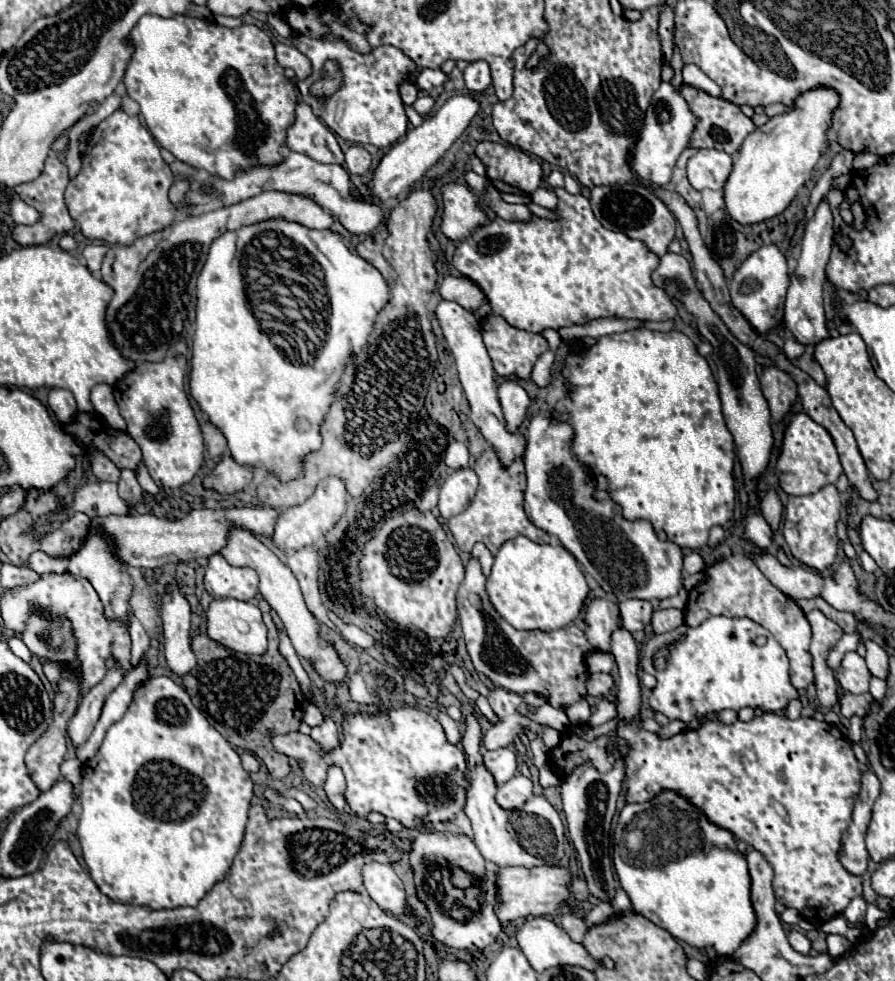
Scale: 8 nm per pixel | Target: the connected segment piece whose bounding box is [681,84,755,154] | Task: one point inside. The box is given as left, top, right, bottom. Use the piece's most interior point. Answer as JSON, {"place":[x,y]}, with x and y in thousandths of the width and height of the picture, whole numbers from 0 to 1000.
{"place":[807,127]}

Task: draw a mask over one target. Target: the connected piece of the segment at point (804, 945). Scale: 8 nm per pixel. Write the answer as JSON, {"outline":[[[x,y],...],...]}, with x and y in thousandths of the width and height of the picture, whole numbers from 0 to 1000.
{"outline":[[[884,948],[879,956],[882,956],[882,962],[884,962],[884,966],[886,966],[888,970],[893,970],[893,972],[904,972],[906,960],[902,958],[899,952],[895,952],[895,950],[891,950],[891,948]]]}

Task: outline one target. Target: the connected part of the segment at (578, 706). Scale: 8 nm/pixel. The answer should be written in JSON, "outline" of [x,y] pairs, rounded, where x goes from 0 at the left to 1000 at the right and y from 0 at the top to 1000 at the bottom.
{"outline":[[[651,712],[651,714],[642,716],[638,722],[634,722],[631,728],[634,728],[634,732],[636,732],[640,738],[645,738],[645,736],[647,736],[647,738],[654,738],[654,736],[658,734],[658,730],[660,730],[660,722],[658,722],[656,714]]]}

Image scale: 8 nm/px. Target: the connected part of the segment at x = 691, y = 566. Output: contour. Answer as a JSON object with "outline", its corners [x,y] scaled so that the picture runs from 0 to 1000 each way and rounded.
{"outline":[[[770,563],[768,567],[765,567],[765,583],[768,585],[777,585],[777,583],[781,583],[781,581],[785,581],[785,569],[781,567],[781,565],[777,565],[777,563]]]}

